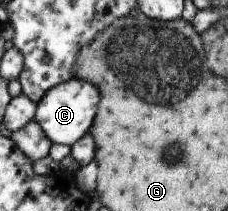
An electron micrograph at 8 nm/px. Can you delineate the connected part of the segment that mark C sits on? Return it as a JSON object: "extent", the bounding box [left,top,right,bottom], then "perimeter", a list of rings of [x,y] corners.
{"extent":[33,77,100,146],"perimeter":[[[72,77],[68,81],[51,87],[43,95],[43,98],[35,104],[33,120],[51,143],[71,146],[77,139],[80,139],[81,135],[89,131],[94,113],[96,113],[98,97],[100,97],[99,89],[96,89],[93,83]]]}

